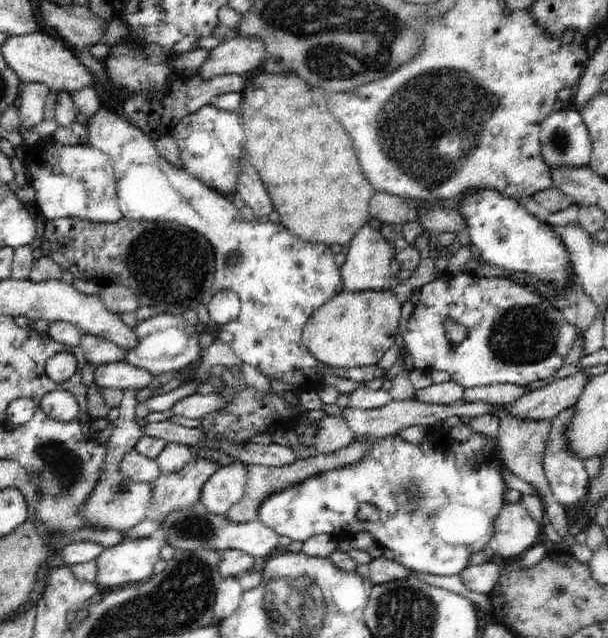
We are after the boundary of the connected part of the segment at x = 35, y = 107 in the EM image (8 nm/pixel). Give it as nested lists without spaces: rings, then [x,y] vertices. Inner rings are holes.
[[[26,83],[22,96],[17,104],[22,120],[22,129],[34,129],[45,119],[44,108],[48,97],[52,96],[52,91],[48,86],[41,83]]]

